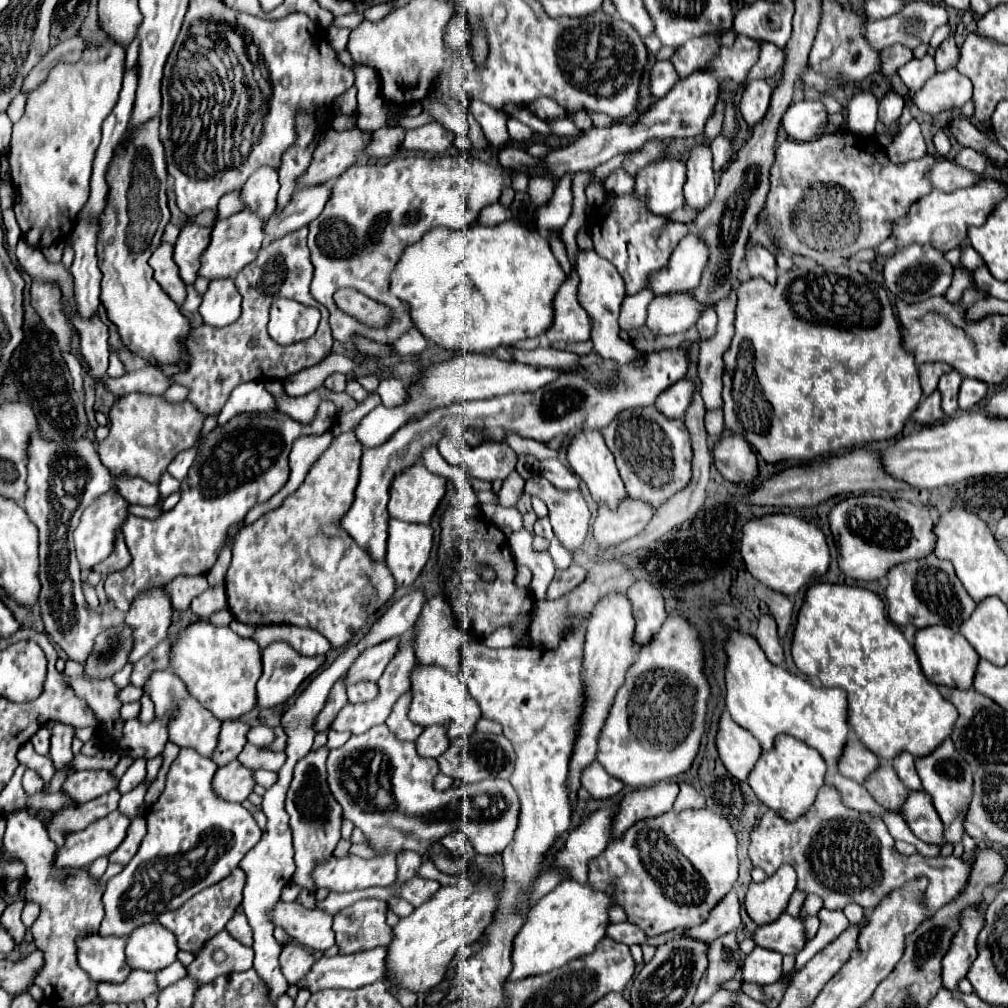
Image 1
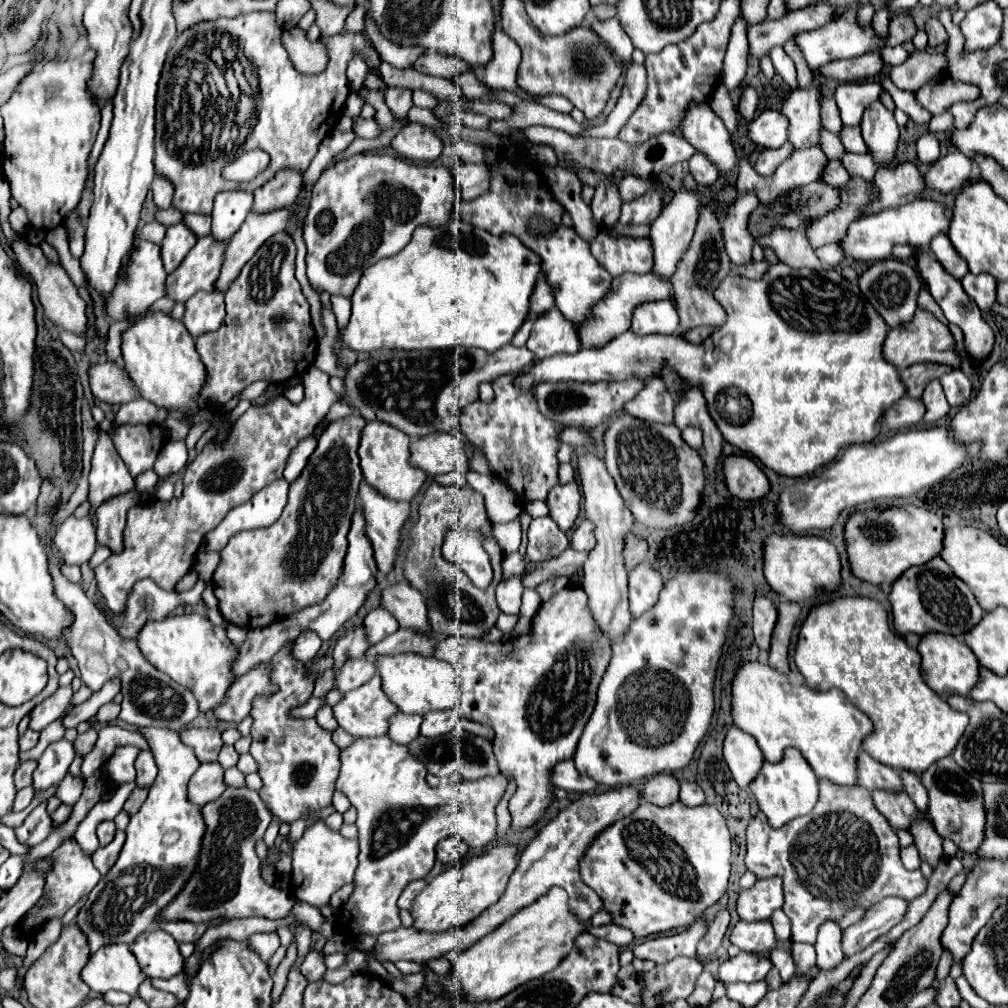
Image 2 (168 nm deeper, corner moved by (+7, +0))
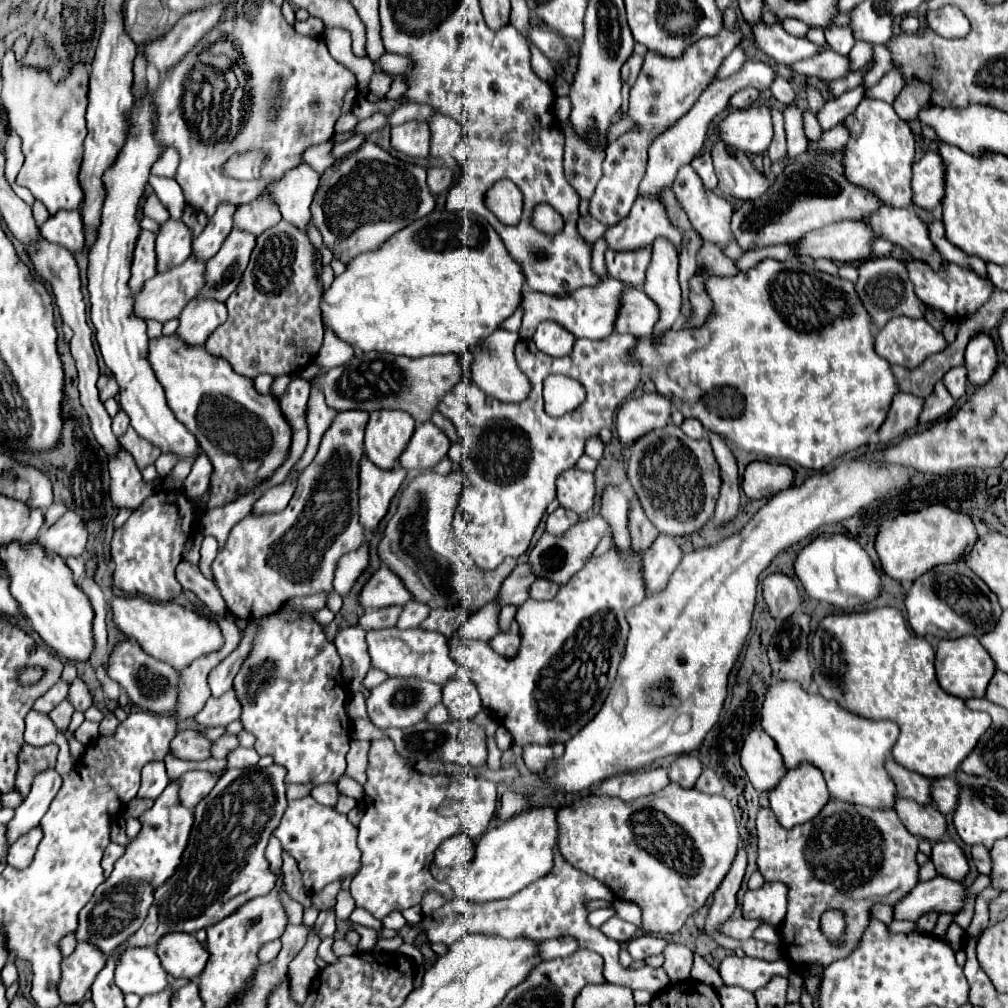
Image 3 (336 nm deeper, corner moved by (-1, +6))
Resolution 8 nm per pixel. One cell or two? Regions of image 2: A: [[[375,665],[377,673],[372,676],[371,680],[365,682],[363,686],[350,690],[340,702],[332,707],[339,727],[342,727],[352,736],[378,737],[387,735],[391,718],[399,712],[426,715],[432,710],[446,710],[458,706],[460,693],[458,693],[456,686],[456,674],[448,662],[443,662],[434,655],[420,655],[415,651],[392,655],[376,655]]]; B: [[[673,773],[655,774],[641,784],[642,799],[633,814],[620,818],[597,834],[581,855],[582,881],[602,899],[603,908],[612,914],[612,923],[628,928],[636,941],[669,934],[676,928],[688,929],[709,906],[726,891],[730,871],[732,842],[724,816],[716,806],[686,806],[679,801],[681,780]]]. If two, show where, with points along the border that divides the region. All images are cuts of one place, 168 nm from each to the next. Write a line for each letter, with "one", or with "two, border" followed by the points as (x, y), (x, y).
A: two, border (378, 673), (380, 689), (401, 711)
B: two, border (643, 801), (649, 801), (657, 805), (667, 805), (678, 801)

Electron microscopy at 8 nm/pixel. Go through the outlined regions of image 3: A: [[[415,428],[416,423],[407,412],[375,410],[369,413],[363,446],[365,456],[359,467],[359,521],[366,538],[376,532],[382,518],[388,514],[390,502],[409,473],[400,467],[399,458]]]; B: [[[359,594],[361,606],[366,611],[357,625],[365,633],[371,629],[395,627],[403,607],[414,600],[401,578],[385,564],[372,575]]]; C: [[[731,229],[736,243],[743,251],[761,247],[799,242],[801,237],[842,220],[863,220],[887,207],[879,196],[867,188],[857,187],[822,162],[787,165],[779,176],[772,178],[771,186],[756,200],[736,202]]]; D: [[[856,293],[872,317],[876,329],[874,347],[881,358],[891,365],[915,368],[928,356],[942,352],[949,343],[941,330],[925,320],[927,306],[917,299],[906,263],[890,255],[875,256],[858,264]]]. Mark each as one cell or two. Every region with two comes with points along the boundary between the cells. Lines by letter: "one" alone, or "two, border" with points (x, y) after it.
A: two, border (365, 456), (380, 468), (391, 469), (399, 467)
B: two, border (402, 607), (399, 604), (393, 604), (379, 608), (368, 608), (366, 610)
C: one
D: two, border (924, 317), (895, 316), (876, 331)

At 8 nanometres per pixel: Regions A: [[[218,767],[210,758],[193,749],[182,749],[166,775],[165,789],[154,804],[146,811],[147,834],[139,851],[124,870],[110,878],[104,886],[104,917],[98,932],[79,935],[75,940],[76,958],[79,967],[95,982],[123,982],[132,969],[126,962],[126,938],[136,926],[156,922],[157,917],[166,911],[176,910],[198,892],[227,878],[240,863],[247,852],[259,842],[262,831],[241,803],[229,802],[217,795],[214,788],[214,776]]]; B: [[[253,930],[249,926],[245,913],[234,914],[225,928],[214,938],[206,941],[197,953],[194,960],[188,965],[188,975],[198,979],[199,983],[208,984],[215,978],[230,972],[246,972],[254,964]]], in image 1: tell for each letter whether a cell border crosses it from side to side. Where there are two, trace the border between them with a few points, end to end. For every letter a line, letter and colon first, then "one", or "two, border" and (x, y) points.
A: two, border (97, 933), (119, 935), (125, 939)
B: two, border (223, 929), (235, 939), (251, 947)

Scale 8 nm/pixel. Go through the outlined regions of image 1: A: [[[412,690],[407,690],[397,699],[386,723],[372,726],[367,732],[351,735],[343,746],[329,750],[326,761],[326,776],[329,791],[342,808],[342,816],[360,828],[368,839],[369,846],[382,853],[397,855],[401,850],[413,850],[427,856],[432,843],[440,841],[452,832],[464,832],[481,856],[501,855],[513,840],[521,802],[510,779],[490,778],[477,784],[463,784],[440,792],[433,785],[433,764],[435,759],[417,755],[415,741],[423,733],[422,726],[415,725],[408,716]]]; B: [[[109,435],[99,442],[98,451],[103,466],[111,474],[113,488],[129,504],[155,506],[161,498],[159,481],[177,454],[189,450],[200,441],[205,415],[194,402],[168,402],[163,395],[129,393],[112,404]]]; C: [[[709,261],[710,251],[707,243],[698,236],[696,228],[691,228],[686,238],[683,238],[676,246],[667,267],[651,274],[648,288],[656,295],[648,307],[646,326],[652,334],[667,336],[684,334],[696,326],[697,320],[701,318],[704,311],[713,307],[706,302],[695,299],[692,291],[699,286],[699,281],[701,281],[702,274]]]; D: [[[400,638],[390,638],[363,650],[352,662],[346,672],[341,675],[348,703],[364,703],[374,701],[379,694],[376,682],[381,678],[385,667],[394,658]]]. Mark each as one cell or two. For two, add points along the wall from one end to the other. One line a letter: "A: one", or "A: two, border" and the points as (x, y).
A: two, border (386, 723), (388, 728), (399, 739), (414, 741)
B: two, border (112, 477), (123, 475), (137, 476), (157, 485)
C: two, border (691, 291), (675, 291), (656, 295)
D: two, border (375, 682), (359, 681), (346, 687)

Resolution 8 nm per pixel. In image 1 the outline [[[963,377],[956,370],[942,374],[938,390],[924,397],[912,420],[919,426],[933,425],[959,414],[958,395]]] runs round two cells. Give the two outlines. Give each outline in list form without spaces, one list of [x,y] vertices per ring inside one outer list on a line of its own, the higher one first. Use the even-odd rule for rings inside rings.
[[[956,370],[942,374],[938,383],[938,390],[942,395],[942,407],[945,417],[952,417],[959,414],[958,395],[963,383],[963,377]]]
[[[935,390],[930,396],[924,397],[918,410],[912,415],[912,420],[919,426],[933,425],[946,418],[942,407],[942,395],[939,390]]]

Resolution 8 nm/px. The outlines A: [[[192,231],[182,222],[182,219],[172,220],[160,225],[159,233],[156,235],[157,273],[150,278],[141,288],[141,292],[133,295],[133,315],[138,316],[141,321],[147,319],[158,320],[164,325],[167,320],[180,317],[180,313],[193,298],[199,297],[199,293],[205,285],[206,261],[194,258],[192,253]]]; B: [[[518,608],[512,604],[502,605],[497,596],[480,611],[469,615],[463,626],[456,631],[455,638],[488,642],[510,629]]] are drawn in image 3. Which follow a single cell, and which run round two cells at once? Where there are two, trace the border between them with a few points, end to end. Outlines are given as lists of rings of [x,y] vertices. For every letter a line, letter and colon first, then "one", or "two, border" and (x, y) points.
A: two, border (192, 256), (189, 256), (182, 263), (157, 273)
B: two, border (503, 605), (500, 608), (498, 618), (499, 625), (505, 630)

